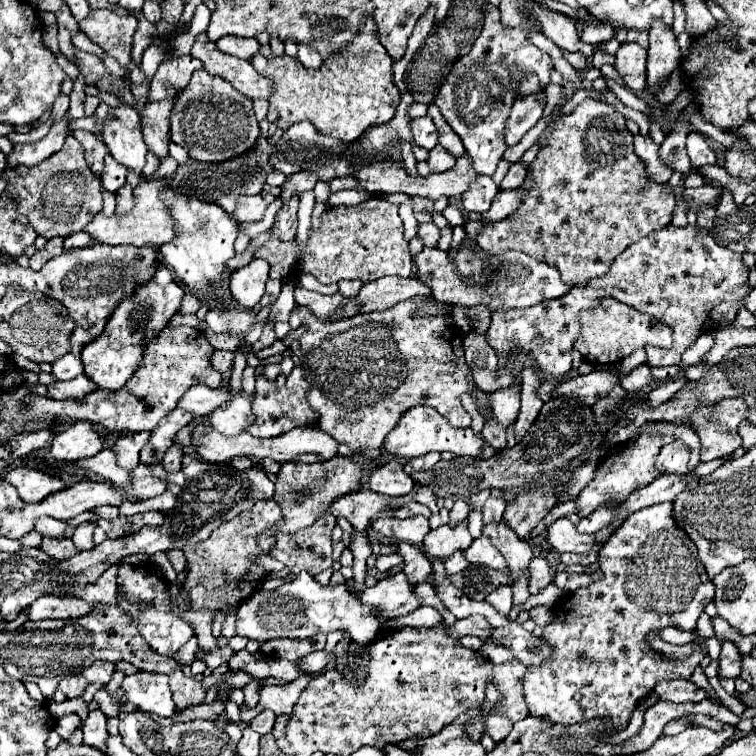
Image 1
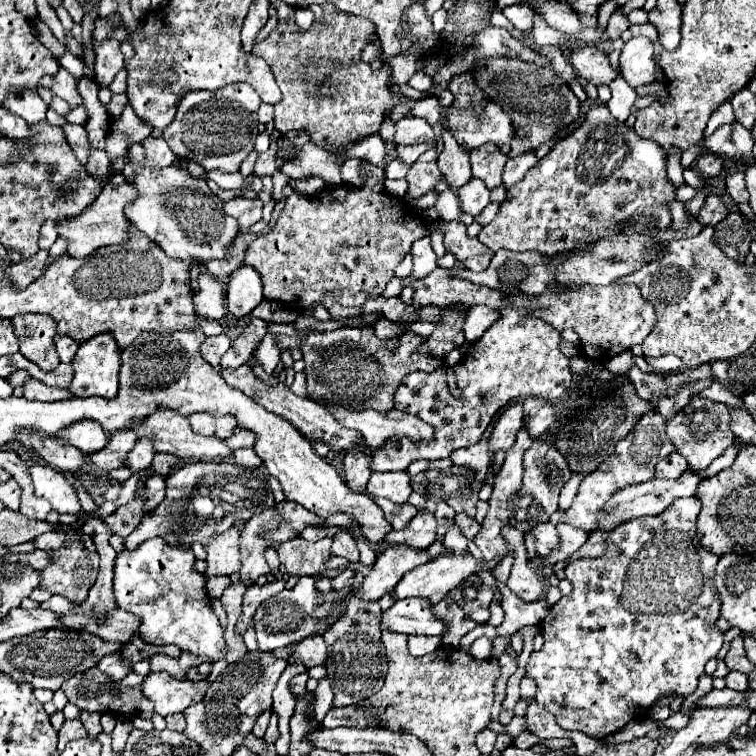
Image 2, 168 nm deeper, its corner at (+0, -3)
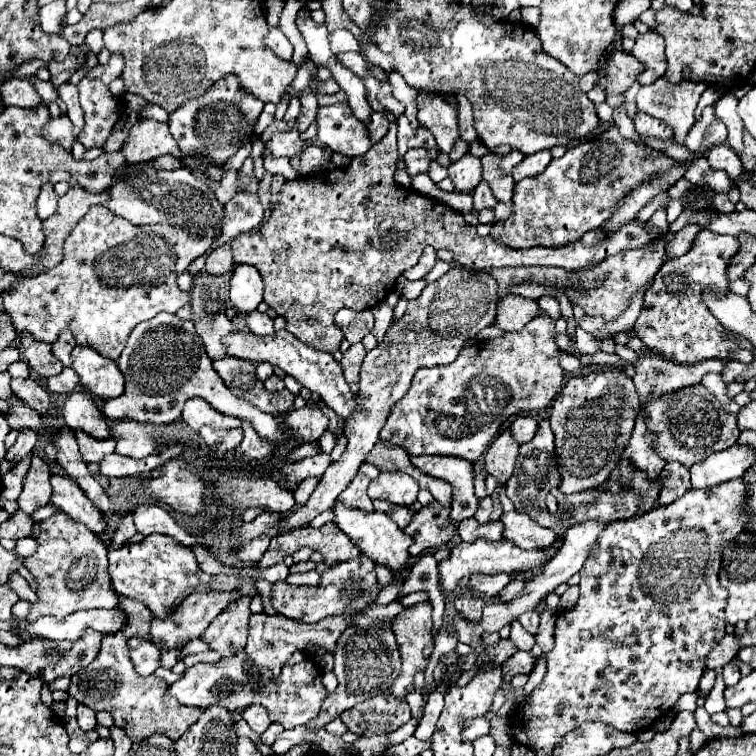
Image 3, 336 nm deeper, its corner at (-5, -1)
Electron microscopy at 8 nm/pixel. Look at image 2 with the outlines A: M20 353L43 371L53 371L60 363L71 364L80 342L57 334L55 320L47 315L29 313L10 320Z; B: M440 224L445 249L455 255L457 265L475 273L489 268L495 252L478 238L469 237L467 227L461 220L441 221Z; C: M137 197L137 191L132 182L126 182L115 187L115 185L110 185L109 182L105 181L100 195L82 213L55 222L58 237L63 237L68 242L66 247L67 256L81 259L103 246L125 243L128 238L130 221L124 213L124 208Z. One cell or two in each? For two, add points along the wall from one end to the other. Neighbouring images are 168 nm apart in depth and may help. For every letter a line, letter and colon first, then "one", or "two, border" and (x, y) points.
A: two, border (56, 333), (53, 341), (60, 362)
B: one
C: one

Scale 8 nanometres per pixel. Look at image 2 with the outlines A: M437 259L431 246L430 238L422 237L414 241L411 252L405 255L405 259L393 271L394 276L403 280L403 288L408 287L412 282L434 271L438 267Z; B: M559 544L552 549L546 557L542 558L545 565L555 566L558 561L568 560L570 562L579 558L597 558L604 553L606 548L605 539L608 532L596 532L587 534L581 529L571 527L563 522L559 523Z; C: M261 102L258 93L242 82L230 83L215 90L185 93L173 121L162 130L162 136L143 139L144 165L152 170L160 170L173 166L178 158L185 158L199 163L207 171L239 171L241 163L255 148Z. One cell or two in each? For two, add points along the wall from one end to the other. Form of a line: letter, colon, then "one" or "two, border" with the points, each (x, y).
A: two, border (410, 253), (412, 267), (410, 273), (402, 279)
B: two, border (588, 534), (583, 544), (568, 559)
C: two, border (162, 135), (165, 143), (178, 157)

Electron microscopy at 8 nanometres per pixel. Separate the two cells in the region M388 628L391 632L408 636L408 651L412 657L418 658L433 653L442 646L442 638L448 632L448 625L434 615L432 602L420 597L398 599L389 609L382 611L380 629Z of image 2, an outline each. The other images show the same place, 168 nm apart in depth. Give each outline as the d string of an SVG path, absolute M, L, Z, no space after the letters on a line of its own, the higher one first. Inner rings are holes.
M420 597L398 599L389 609L382 611L380 629L388 628L391 632L403 633L404 635L436 636L443 638L448 632L448 625L434 615L432 602Z
M408 636L408 651L415 658L431 654L440 646L442 646L442 638L436 636Z

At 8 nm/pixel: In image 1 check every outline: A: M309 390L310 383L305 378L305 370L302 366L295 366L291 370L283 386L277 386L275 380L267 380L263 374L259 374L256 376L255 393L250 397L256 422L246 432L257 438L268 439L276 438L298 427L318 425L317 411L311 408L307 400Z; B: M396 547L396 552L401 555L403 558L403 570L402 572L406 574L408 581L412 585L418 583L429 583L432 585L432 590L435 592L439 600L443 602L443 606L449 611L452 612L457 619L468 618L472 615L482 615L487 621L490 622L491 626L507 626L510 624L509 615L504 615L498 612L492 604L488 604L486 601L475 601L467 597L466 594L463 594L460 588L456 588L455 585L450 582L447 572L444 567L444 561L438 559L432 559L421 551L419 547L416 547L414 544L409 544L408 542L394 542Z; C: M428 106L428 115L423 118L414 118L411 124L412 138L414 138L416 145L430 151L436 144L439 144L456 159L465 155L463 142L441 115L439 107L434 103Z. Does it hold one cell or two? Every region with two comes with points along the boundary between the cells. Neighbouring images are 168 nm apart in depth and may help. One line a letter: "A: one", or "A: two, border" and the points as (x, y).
A: one
B: two, border (431, 558), (429, 560), (430, 575), (435, 582), (432, 585)
C: two, border (427, 115), (435, 126), (438, 143)

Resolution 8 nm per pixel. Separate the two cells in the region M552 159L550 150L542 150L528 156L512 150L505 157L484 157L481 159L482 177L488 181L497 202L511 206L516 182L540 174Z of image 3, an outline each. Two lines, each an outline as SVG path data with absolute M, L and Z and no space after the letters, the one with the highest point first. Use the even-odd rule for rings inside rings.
M512 150L505 157L488 156L481 159L483 180L488 181L497 202L512 205L513 189L516 186L512 169L524 159L524 156L519 151Z
M542 150L538 153L533 153L533 155L524 156L524 159L512 169L514 182L540 174L550 164L552 159L553 156L550 150Z

